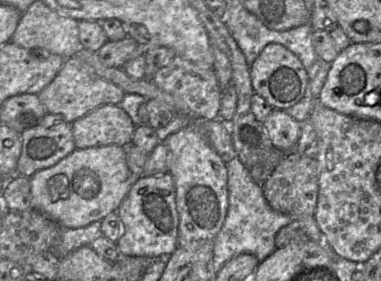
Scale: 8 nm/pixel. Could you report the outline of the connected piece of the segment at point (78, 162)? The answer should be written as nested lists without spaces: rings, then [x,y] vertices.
[[[106,145],[75,149],[52,167],[30,177],[32,208],[68,228],[86,227],[117,211],[135,177],[126,162],[126,147]]]

